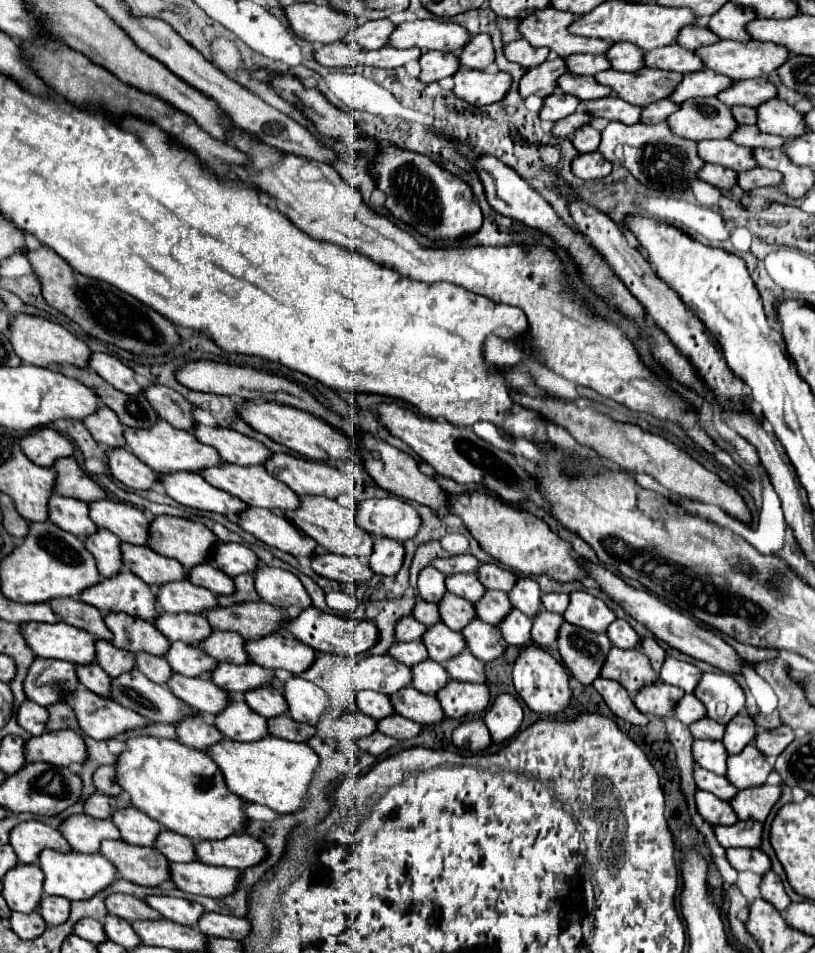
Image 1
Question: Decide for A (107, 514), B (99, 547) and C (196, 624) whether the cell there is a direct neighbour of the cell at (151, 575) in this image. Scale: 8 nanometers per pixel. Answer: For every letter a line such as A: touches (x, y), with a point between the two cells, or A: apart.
A: touches (132, 543)
B: touches (120, 555)
C: apart

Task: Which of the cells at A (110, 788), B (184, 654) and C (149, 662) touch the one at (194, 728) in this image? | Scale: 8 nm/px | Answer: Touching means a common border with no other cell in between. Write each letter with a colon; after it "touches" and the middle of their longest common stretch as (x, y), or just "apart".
A: apart
B: apart
C: apart

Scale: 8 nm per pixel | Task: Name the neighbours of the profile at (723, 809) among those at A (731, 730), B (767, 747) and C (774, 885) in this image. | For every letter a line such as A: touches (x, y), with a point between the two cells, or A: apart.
A: apart
B: apart
C: apart

